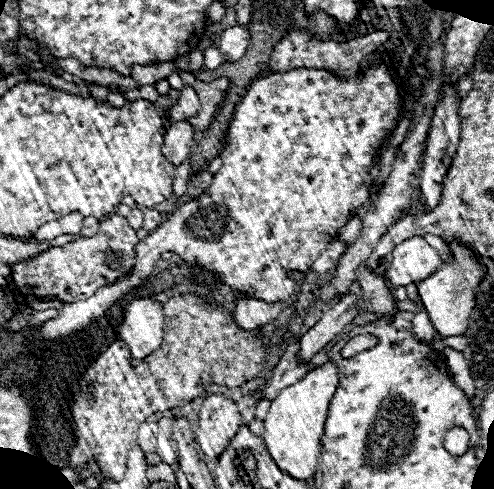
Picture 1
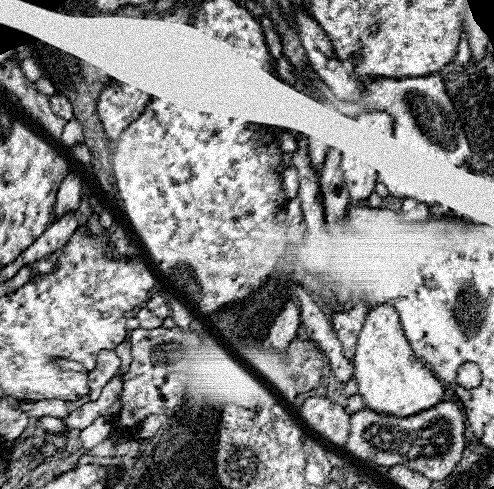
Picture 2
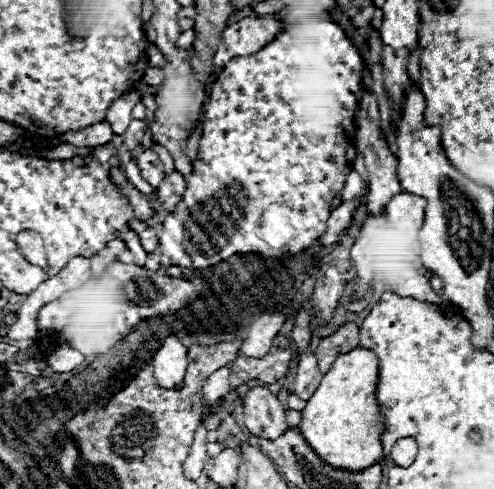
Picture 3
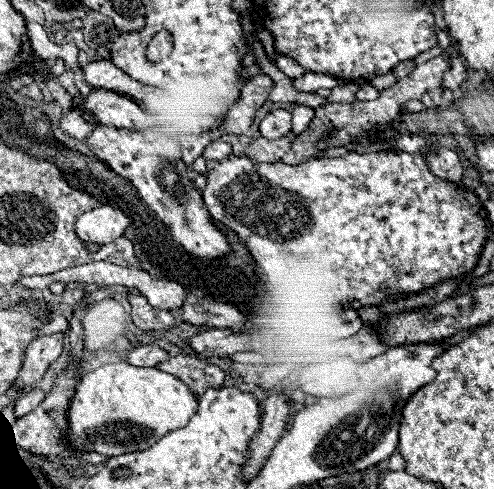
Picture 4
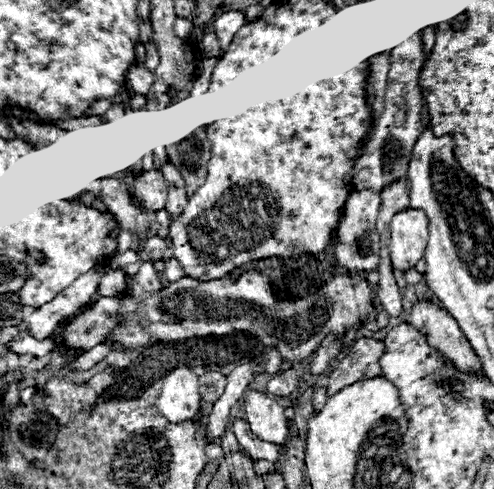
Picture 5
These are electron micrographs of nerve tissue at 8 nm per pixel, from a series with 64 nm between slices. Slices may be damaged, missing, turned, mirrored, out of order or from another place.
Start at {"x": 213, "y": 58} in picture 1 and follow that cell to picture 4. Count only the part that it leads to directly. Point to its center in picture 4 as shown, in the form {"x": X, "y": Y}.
{"x": 382, "y": 82}

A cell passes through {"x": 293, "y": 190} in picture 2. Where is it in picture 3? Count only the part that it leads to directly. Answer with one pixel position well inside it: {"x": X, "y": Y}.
{"x": 353, "y": 185}

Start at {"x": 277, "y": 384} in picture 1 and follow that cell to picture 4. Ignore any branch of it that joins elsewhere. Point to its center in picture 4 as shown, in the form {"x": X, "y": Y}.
{"x": 199, "y": 376}

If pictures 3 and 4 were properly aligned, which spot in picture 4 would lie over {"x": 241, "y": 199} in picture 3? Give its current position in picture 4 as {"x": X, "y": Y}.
{"x": 286, "y": 221}

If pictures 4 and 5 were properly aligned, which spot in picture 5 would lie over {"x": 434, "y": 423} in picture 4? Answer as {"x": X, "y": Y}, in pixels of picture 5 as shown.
{"x": 490, "y": 152}

